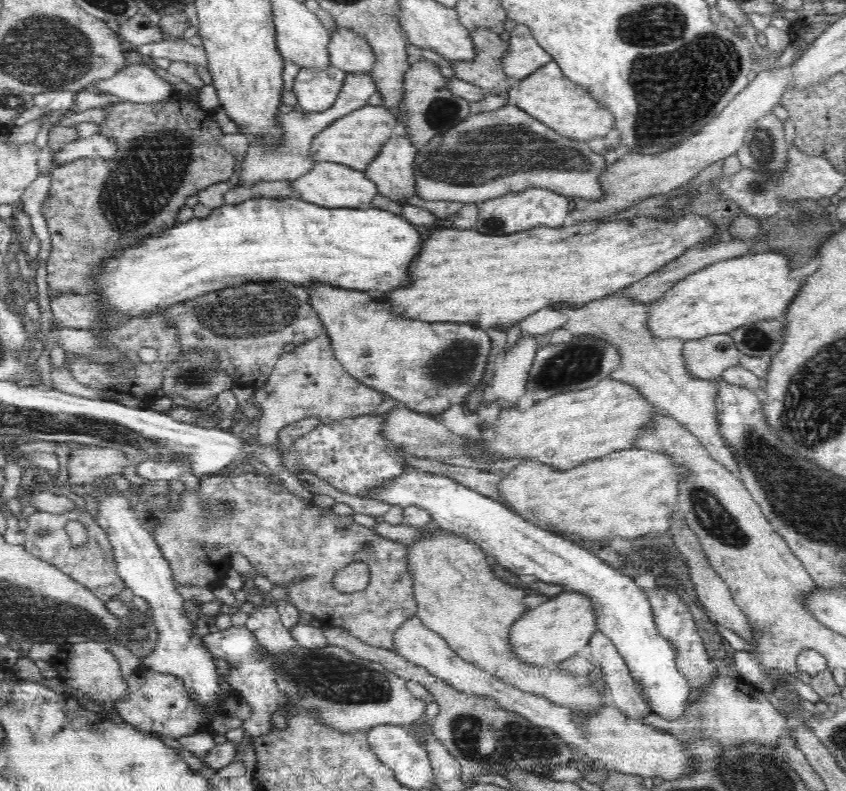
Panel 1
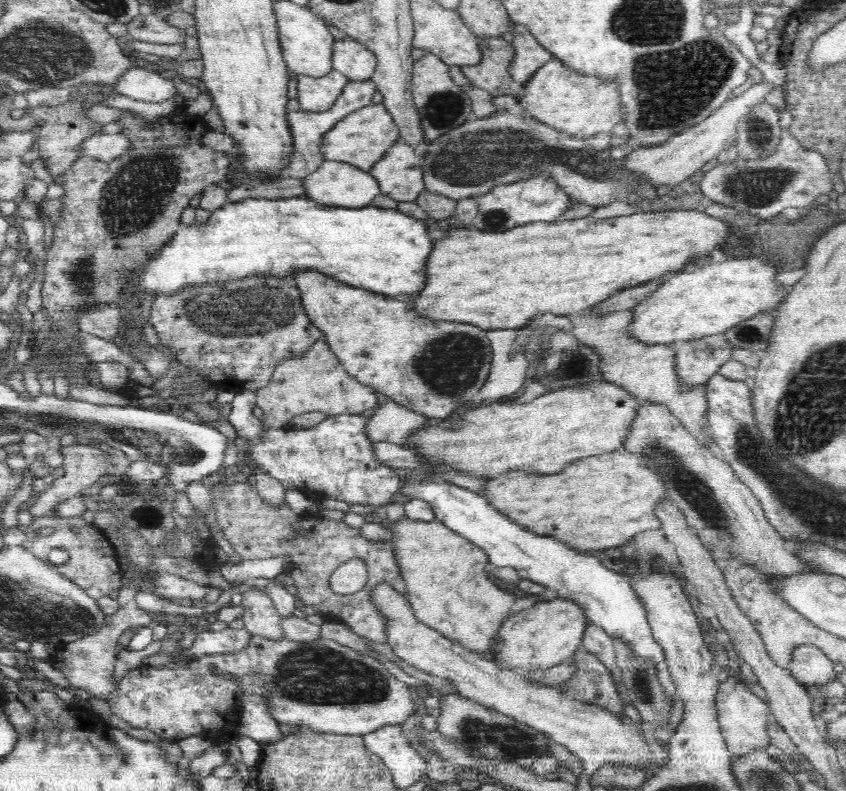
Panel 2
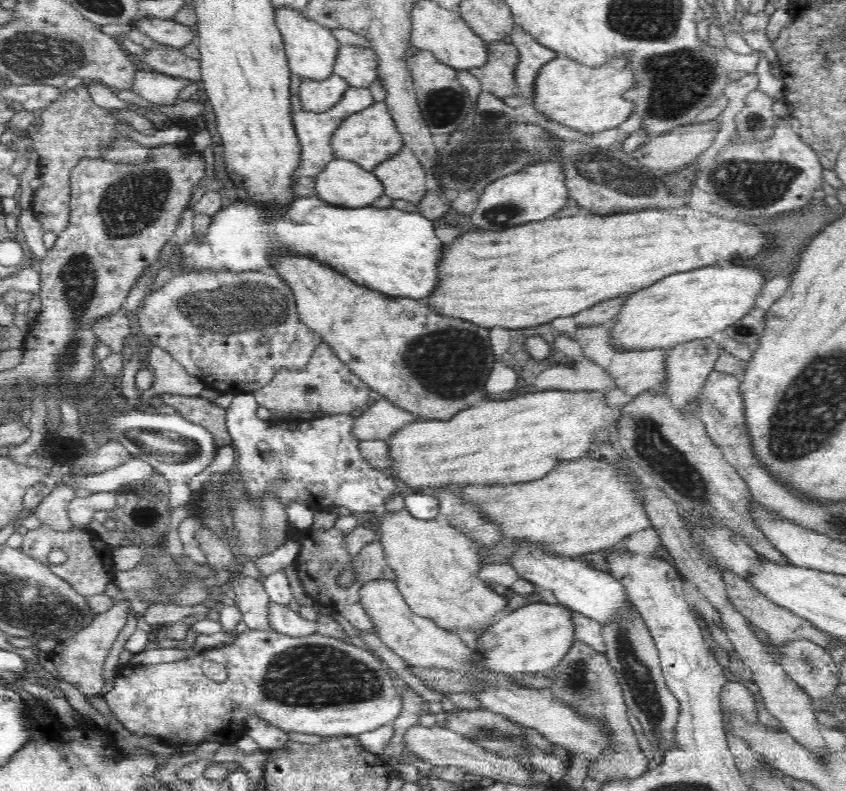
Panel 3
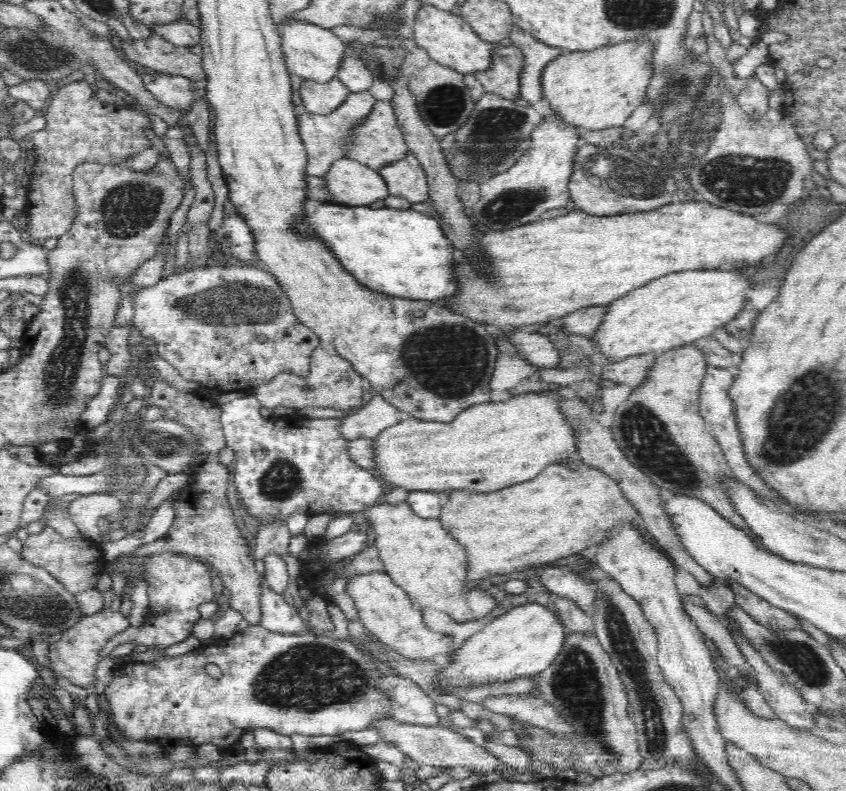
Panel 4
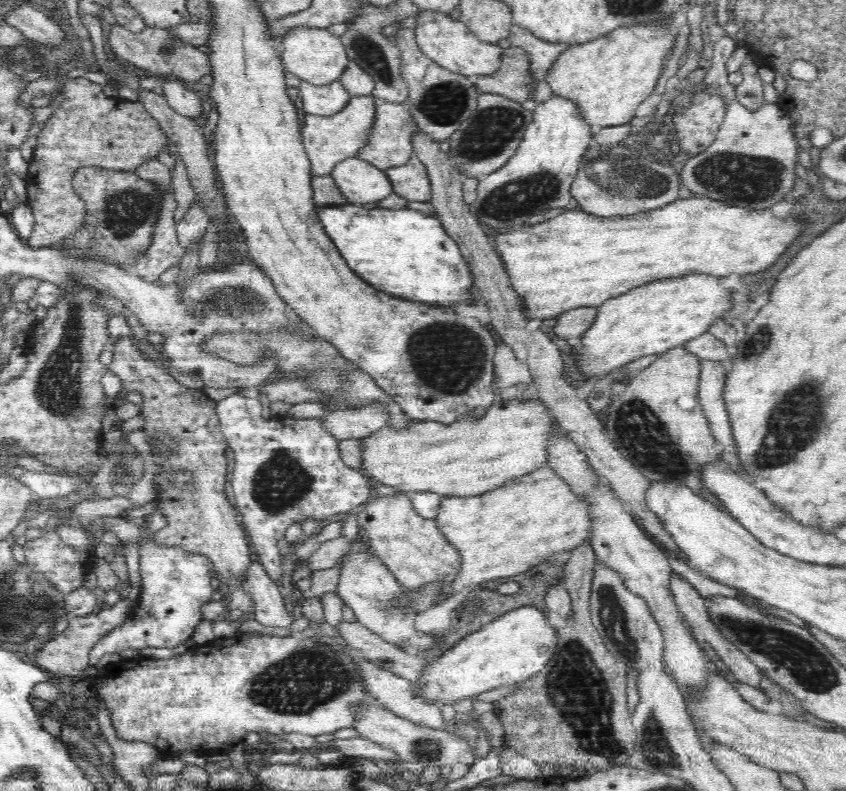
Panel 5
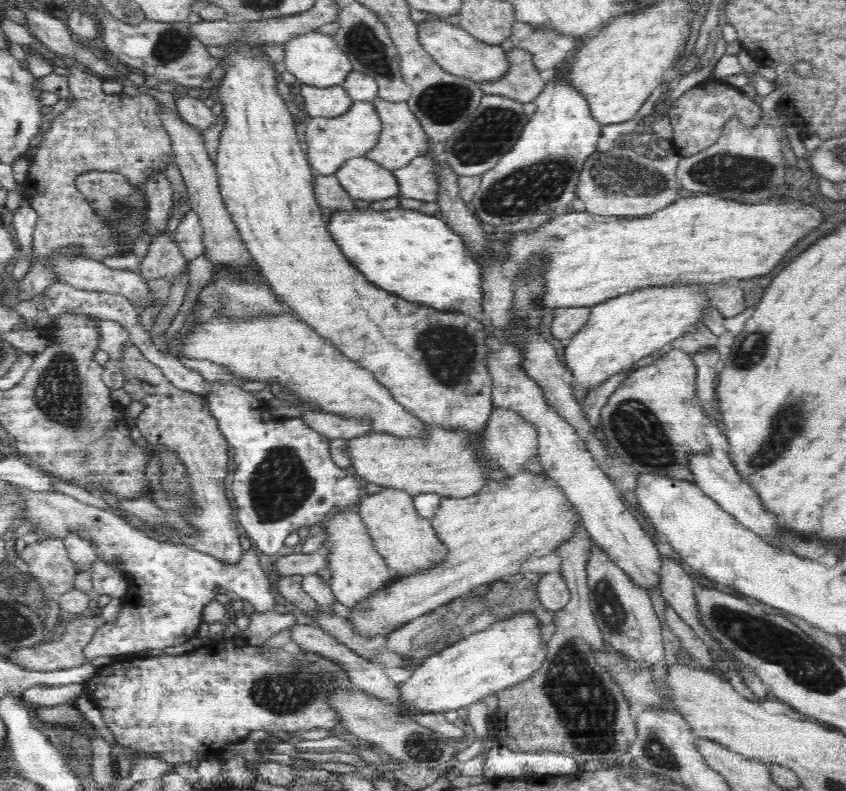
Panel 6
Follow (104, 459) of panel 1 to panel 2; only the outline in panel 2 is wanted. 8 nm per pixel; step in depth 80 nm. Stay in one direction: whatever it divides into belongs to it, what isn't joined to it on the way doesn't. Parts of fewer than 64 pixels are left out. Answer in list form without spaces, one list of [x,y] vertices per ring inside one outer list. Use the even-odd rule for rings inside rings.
[[[79,441],[77,444],[61,449],[61,453],[63,454],[64,475],[54,480],[49,485],[49,488],[46,488],[39,497],[33,500],[29,512],[34,517],[60,517],[55,512],[55,506],[58,503],[79,496],[81,490],[94,484],[101,476],[109,474],[108,468],[110,468],[110,463],[106,461],[106,453],[97,447],[92,447],[91,445],[86,445],[86,443],[84,444],[83,441]]]

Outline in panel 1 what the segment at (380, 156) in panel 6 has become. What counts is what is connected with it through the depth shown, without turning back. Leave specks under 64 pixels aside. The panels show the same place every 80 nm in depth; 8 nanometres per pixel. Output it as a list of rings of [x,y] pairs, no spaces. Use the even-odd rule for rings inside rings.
[[[367,104],[350,115],[344,116],[337,122],[330,124],[314,140],[310,148],[313,160],[318,163],[335,162],[349,165],[350,168],[363,171],[384,148],[384,144],[397,133],[398,121],[396,117],[387,110],[384,104],[372,106]]]

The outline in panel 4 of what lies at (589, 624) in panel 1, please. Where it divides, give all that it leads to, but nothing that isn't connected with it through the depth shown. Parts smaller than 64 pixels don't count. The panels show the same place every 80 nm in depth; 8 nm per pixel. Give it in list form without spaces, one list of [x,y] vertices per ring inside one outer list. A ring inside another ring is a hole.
[[[531,603],[506,611],[454,652],[434,677],[435,690],[438,694],[450,694],[454,687],[480,687],[484,683],[534,678],[554,663],[562,652],[566,634],[560,615],[548,606]]]

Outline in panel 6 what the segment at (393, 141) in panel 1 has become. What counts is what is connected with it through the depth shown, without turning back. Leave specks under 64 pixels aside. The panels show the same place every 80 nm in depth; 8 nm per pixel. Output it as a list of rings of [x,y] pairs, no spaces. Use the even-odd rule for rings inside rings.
[[[420,155],[410,164],[393,170],[402,198],[436,202],[441,191],[440,168],[448,165],[443,160]]]

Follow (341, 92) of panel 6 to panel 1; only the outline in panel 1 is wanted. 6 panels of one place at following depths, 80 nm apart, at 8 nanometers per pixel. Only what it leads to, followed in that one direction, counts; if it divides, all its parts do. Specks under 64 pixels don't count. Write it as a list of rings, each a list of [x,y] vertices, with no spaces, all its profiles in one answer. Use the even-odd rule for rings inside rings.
[[[334,66],[324,71],[301,69],[291,90],[304,111],[320,114],[336,103],[347,75],[348,73]]]

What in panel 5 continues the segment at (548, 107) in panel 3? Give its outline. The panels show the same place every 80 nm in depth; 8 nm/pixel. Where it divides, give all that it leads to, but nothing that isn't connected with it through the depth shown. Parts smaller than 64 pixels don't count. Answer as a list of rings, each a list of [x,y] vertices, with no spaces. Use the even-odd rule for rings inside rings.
[[[632,23],[618,25],[604,36],[568,48],[548,70],[545,80],[550,85],[552,93],[577,101],[583,112],[583,118],[593,126],[594,132],[606,127],[630,124],[635,122],[638,105],[654,90],[656,78],[662,68],[662,60],[666,58],[666,52],[672,48],[672,44],[674,44],[674,36],[670,32],[670,24],[668,26],[640,26]]]

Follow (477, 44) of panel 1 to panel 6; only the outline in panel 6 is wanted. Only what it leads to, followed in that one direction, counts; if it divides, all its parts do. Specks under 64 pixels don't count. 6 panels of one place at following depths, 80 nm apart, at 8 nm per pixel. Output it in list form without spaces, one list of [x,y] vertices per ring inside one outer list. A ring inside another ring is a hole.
[[[514,47],[506,57],[510,60],[506,76],[493,83],[478,83],[478,87],[483,94],[506,96],[520,103],[534,102],[545,88],[546,80],[543,73],[534,67],[532,53]]]

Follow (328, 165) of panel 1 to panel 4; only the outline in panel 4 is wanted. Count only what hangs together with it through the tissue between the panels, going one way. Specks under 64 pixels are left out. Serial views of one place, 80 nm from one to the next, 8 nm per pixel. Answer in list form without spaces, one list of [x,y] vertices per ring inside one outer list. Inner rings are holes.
[[[346,158],[333,162],[323,175],[326,191],[338,205],[366,206],[389,196],[388,185],[376,169]]]

